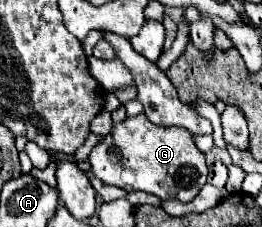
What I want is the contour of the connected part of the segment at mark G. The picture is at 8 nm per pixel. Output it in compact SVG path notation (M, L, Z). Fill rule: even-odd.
M145 115L127 117L123 123L115 123L111 133L105 135L103 141L91 151L89 163L91 163L93 175L99 177L103 183L117 185L125 191L147 191L157 195L159 199L175 197L181 203L193 201L193 197L201 191L201 187L207 181L205 155L195 147L193 135L183 127L157 127L155 123L149 123Z

